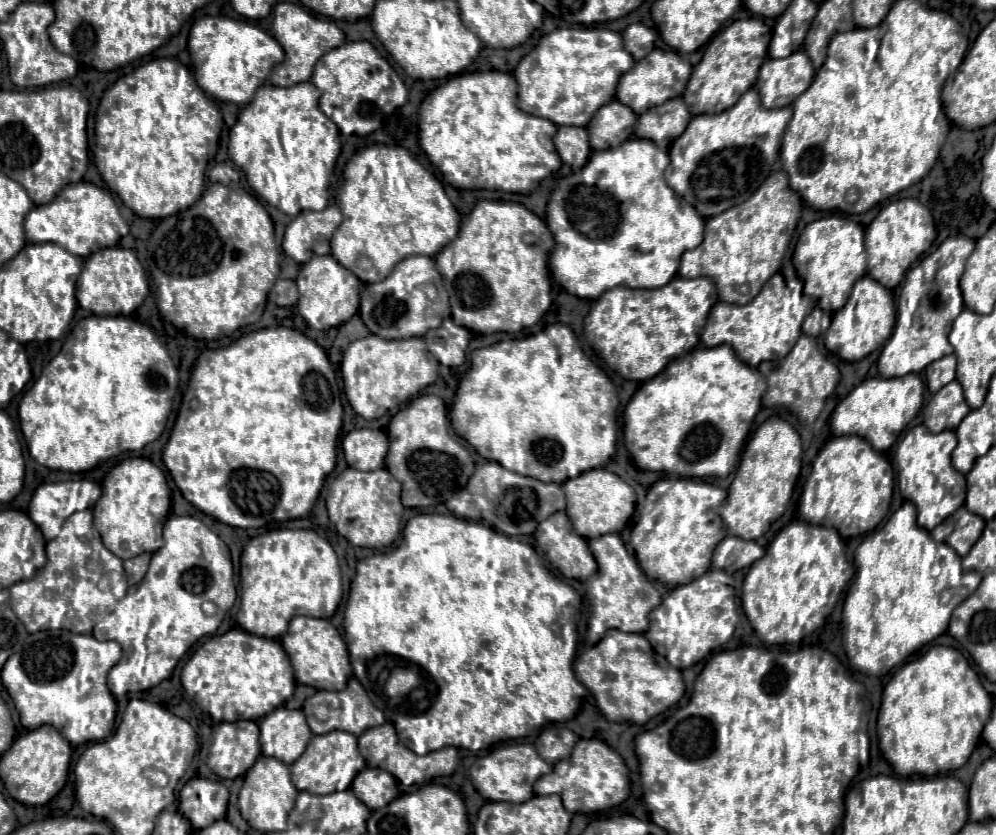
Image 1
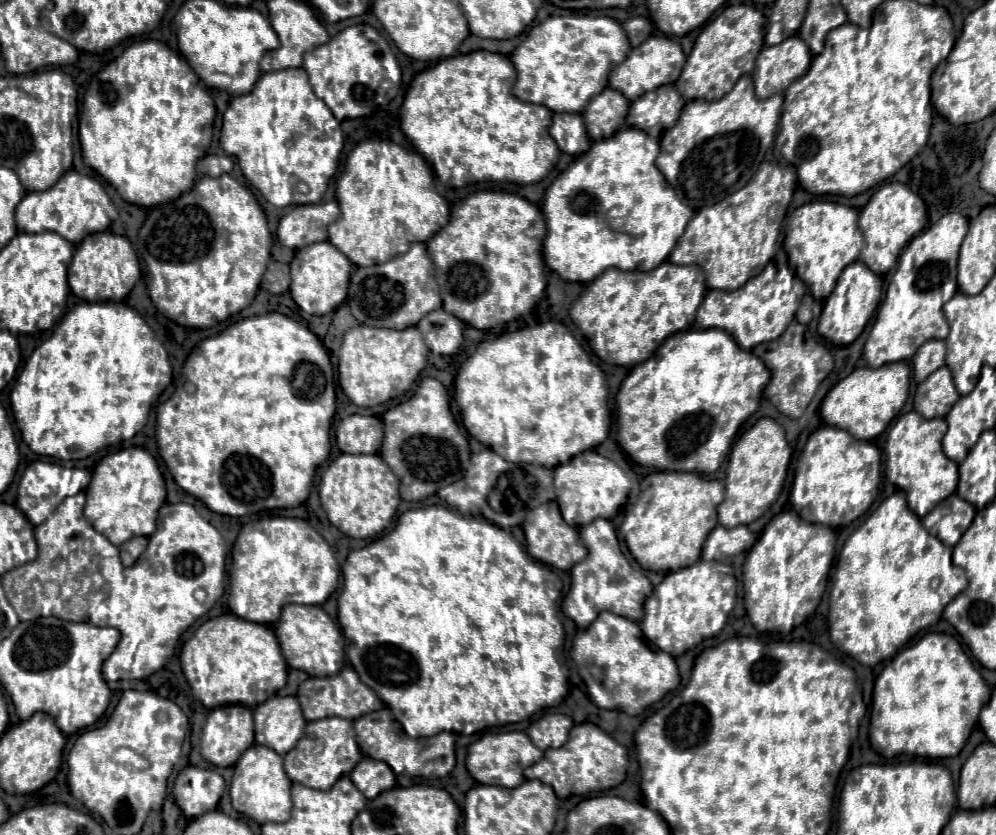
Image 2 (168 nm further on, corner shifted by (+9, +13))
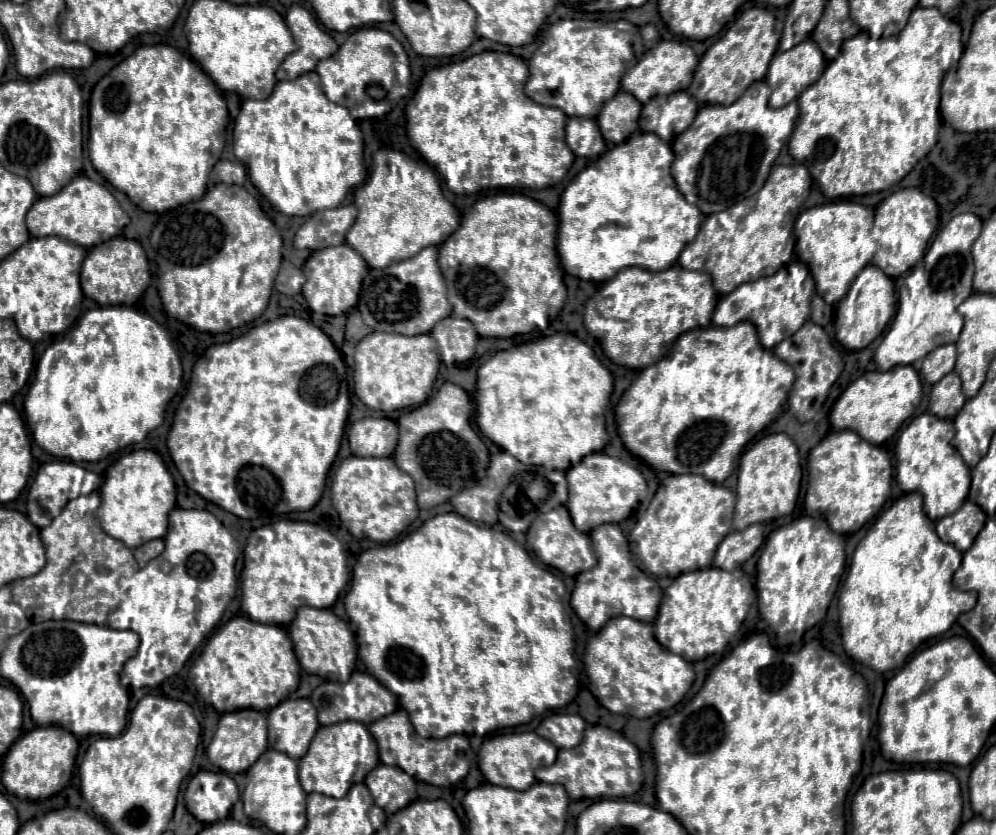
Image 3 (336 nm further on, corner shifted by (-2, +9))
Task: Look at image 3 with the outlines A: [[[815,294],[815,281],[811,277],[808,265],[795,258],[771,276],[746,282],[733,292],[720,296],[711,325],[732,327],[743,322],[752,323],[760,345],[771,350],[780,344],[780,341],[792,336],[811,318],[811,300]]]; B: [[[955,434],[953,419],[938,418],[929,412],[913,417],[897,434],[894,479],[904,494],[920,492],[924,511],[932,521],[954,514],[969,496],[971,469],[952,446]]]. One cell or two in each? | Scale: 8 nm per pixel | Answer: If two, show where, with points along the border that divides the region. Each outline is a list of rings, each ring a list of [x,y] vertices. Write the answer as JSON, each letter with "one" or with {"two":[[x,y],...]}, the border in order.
{"A":"one","B":"one"}

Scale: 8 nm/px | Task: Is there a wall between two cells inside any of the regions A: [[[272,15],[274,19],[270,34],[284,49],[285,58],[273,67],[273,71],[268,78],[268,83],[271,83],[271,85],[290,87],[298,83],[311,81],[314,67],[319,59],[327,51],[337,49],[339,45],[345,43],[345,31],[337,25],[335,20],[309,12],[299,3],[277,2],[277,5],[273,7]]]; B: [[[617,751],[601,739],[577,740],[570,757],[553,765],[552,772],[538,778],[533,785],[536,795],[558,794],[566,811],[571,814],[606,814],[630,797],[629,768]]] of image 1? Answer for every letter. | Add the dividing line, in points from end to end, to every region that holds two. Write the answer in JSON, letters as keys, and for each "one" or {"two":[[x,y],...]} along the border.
{"A":"one","B":"one"}

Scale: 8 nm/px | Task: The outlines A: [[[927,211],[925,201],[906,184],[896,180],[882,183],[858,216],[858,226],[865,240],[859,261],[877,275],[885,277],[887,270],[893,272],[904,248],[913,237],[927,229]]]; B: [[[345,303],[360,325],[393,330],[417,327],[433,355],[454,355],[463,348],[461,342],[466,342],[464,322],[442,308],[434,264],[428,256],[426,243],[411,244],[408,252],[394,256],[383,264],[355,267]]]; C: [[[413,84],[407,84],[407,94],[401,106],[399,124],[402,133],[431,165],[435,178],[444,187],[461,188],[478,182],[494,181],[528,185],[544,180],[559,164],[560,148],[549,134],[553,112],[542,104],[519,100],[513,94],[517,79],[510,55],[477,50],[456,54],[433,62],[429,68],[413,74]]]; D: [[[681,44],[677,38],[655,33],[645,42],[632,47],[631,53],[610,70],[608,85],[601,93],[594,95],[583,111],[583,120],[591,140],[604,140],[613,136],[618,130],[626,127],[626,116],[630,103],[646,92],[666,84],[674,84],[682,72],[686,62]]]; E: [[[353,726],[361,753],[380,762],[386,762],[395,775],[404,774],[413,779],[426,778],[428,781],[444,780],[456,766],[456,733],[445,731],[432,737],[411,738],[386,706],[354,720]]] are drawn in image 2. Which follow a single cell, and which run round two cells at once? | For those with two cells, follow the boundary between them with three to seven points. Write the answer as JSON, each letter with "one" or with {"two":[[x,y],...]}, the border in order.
{"A":"one","B":{"two":[[441,307],[434,308],[425,314],[416,323],[417,326]]},"C":"one","D":{"two":[[607,86],[617,89],[631,101]]},"E":"one"}

